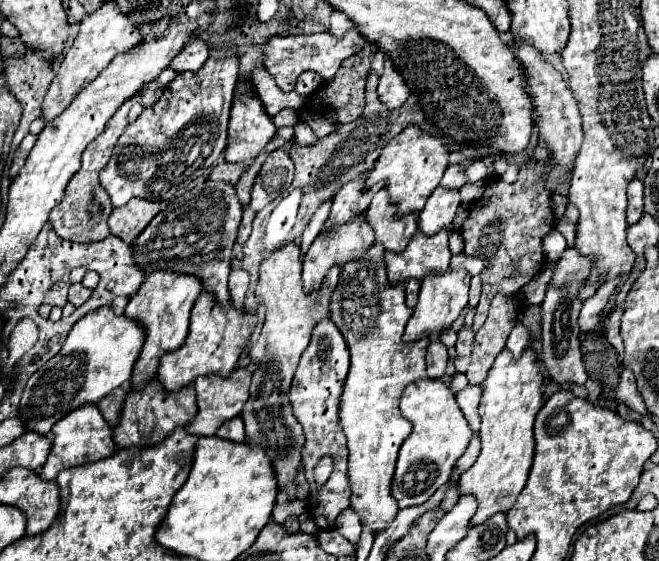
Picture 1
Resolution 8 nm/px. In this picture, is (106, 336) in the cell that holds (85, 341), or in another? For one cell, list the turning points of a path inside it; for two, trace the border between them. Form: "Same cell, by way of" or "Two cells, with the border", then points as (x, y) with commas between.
Same cell, by way of (95, 344)

